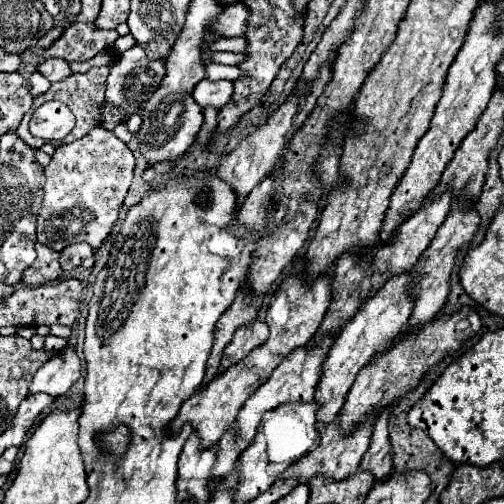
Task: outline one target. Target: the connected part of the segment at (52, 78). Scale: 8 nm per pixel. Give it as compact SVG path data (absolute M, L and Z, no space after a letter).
M46 59L46 61L42 61L38 65L38 73L44 75L50 83L58 83L58 81L72 75L72 71L70 71L70 67L64 59Z

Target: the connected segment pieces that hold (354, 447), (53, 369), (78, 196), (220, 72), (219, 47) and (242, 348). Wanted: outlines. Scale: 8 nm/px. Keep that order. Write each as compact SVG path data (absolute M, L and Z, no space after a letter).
M318 423L318 429L320 429L318 431L320 433L318 449L310 451L308 455L304 455L304 459L300 459L292 467L288 467L288 471L284 471L284 481L296 479L300 485L310 483L310 479L314 479L314 477L326 477L330 481L344 481L358 471L360 459L370 443L372 427L364 427L364 431L356 431L356 435L352 435L352 439L340 439L340 429L336 427L336 423L332 423L332 427L324 427L322 423Z
M72 347L62 349L60 357L52 357L52 361L44 363L32 379L30 393L48 393L50 397L64 395L80 377L80 361Z
M96 125L86 137L56 147L52 161L44 167L44 199L38 211L38 241L62 251L72 243L86 241L98 249L110 235L122 201L134 177L132 151L108 129Z
M208 63L206 65L206 79L210 81L234 81L240 75L238 67L230 67L230 65L216 65L216 63Z
M234 37L234 39L214 39L208 43L210 51L234 51L234 53L246 53L246 39Z
M260 319L252 323L252 327L244 327L244 331L236 331L232 343L224 349L222 367L226 369L230 365L236 365L236 361L242 361L252 349L266 343L266 339L268 339L268 327Z

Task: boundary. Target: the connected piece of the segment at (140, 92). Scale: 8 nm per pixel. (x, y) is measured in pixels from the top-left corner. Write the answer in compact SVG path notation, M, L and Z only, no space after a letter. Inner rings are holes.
M138 45L124 51L114 67L110 69L106 81L106 101L124 107L124 103L142 101L142 105L152 97L152 91L160 85L164 77L164 61L150 61Z

